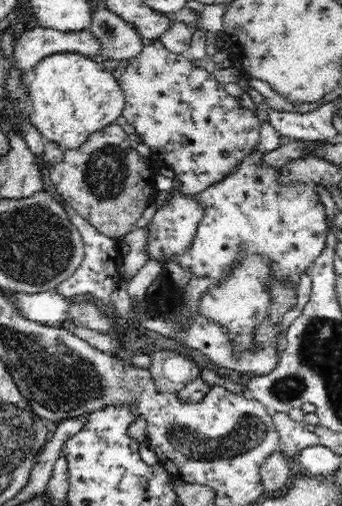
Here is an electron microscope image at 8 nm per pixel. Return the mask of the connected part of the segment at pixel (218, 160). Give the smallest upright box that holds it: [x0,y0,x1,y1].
[118,39,261,209]

